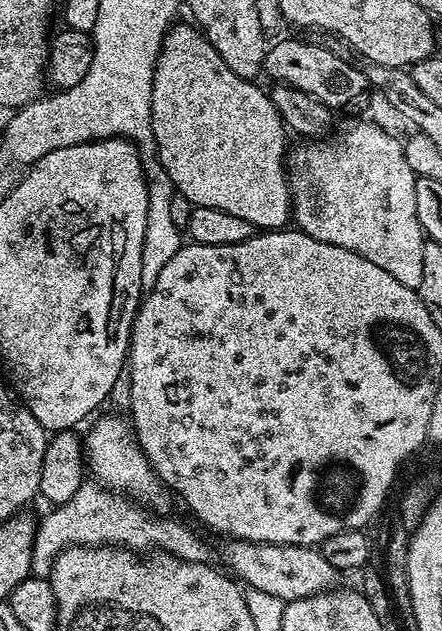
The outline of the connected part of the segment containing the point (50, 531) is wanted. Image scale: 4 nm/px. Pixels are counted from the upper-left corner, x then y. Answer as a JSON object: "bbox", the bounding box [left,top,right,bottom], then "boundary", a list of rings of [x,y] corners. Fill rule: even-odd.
{"bbox":[30,483,211,578],"boundary":[[[83,483],[80,491],[76,491],[76,495],[72,495],[72,499],[68,499],[68,503],[51,508],[49,511],[51,513],[46,518],[41,518],[38,521],[38,531],[32,549],[30,567],[35,577],[49,578],[54,560],[72,545],[109,545],[131,551],[143,551],[142,549],[150,549],[155,545],[156,548],[162,549],[158,551],[163,554],[178,557],[182,561],[209,562],[211,560],[209,547],[188,526],[181,525],[178,521],[162,521],[166,519],[159,519],[157,516],[151,515],[145,508],[131,503],[125,496],[119,495],[97,483]]]}

